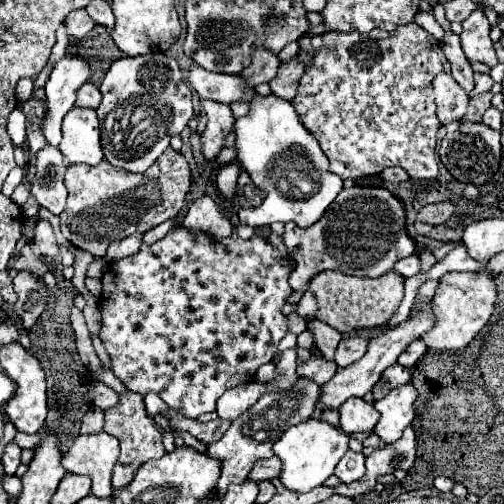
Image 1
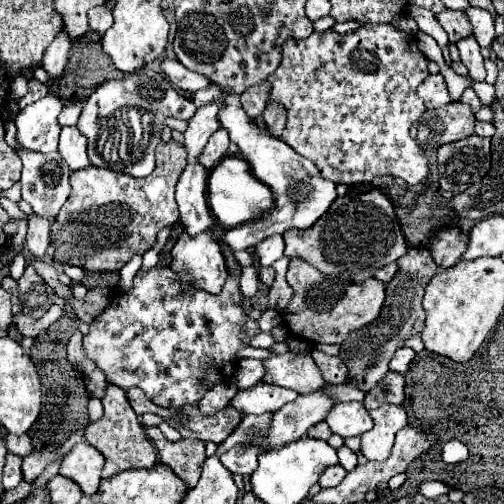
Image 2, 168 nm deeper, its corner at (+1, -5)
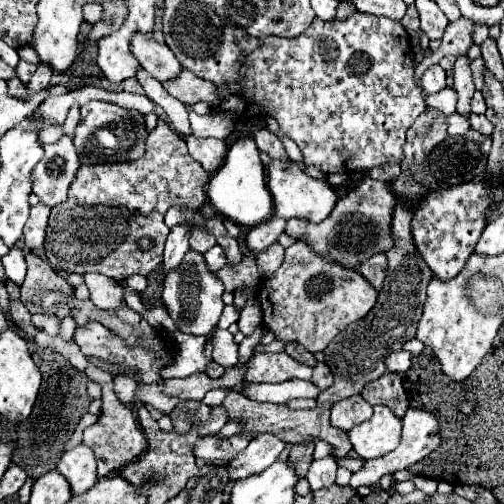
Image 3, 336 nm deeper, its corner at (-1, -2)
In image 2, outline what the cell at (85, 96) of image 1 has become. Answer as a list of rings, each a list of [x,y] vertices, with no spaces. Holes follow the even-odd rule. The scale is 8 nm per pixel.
[[[74,101],[74,103],[66,105],[66,107],[62,109],[62,115],[58,117],[58,123],[60,123],[60,127],[74,125],[74,123],[78,121],[78,117],[80,117],[80,111],[82,111],[82,105],[80,105],[78,101]]]

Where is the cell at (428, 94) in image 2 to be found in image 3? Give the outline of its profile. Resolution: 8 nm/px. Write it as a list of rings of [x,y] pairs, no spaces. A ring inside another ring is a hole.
[[[432,66],[432,68],[428,68],[428,70],[422,74],[420,84],[422,84],[422,90],[424,90],[426,96],[436,94],[436,92],[440,92],[442,88],[446,88],[446,72],[444,72],[440,66]]]

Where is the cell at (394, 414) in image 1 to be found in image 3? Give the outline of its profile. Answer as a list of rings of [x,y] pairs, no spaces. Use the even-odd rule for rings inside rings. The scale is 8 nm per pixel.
[[[374,406],[374,416],[368,422],[352,428],[348,436],[358,456],[370,460],[394,450],[400,442],[400,430],[400,416],[394,416],[394,412],[390,412],[386,406]]]

